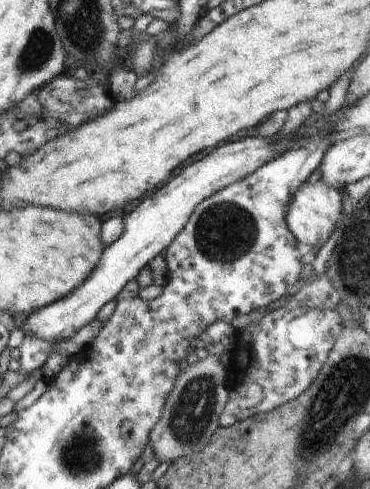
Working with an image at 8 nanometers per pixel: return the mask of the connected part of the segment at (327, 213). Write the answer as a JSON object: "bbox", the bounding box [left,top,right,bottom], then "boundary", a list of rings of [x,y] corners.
{"bbox":[286,180,342,250],"boundary":[[[322,180],[317,182],[304,182],[292,196],[288,214],[286,214],[286,224],[295,236],[296,243],[305,250],[315,246],[324,246],[332,235],[332,230],[342,216],[342,196],[336,188],[326,186]]]}

